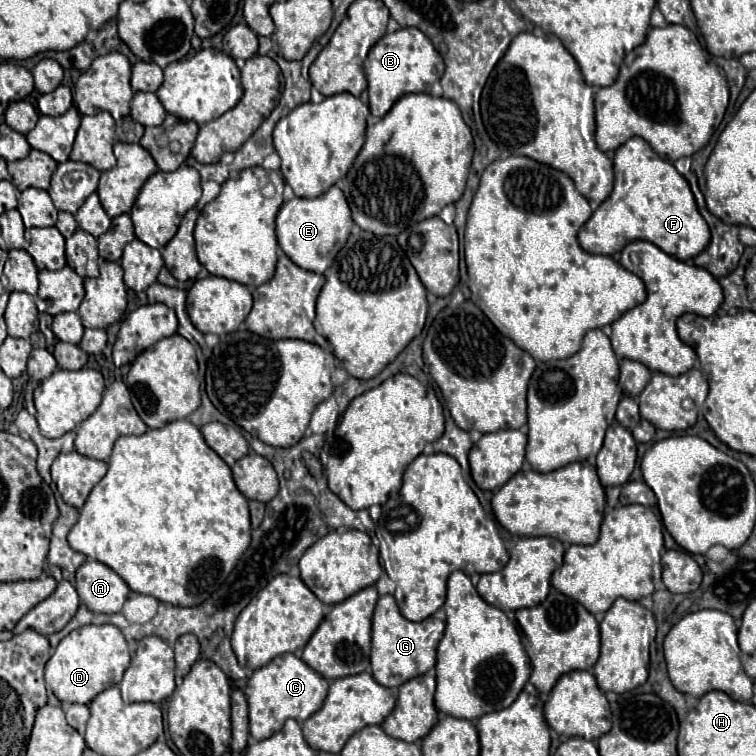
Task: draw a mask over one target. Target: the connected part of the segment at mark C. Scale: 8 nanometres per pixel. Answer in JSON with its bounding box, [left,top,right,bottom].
[245,653,329,739]

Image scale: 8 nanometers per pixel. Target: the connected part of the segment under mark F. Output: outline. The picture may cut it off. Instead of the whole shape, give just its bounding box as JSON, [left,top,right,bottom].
[579,137,709,261]

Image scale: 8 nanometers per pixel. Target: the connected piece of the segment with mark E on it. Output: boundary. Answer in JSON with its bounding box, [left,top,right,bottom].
[277,185,353,273]

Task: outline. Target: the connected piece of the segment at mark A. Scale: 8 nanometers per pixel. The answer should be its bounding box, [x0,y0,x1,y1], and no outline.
[75,561,131,613]

